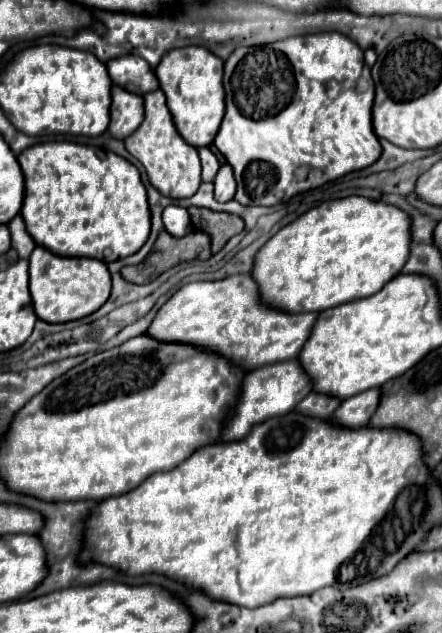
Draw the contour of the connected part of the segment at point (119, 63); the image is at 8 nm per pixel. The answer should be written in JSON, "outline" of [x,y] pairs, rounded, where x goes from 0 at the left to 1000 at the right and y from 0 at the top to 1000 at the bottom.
{"outline":[[[290,85],[253,92],[240,98],[240,111],[262,136],[281,136],[281,142],[294,142],[303,148],[326,148],[357,139],[357,123],[344,104],[335,104],[335,98],[326,98],[317,88]]]}

